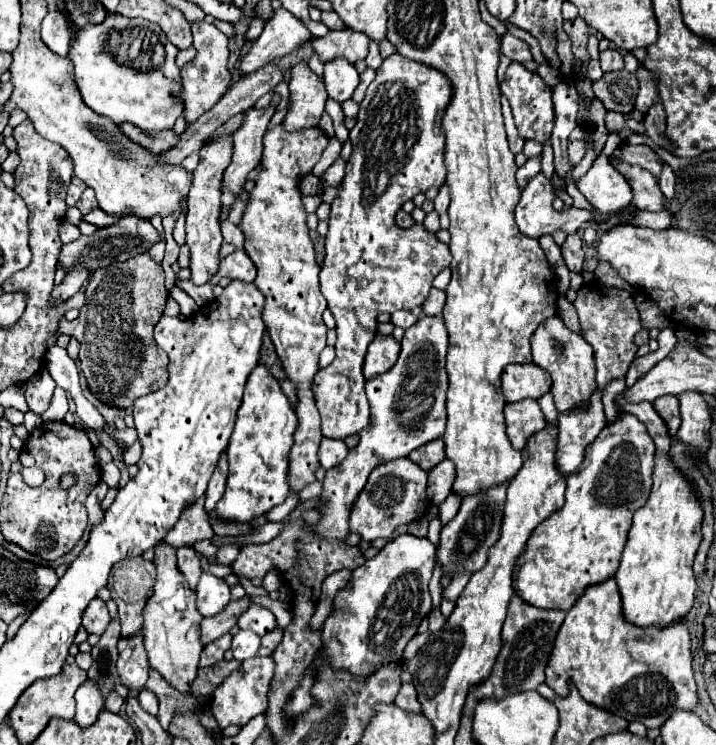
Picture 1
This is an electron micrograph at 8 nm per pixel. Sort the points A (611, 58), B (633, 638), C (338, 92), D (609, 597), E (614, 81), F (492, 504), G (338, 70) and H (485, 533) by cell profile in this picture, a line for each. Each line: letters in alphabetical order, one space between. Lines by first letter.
A
B D
C G
E
F H

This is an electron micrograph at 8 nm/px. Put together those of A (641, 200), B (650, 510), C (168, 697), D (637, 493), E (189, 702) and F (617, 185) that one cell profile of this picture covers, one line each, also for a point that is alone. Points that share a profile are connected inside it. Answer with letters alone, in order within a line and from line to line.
A
B
C E
D
F

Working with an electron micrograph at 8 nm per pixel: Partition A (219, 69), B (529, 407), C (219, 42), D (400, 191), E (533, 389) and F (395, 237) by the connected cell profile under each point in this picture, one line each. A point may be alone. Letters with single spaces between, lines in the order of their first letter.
A C
B
D F
E

